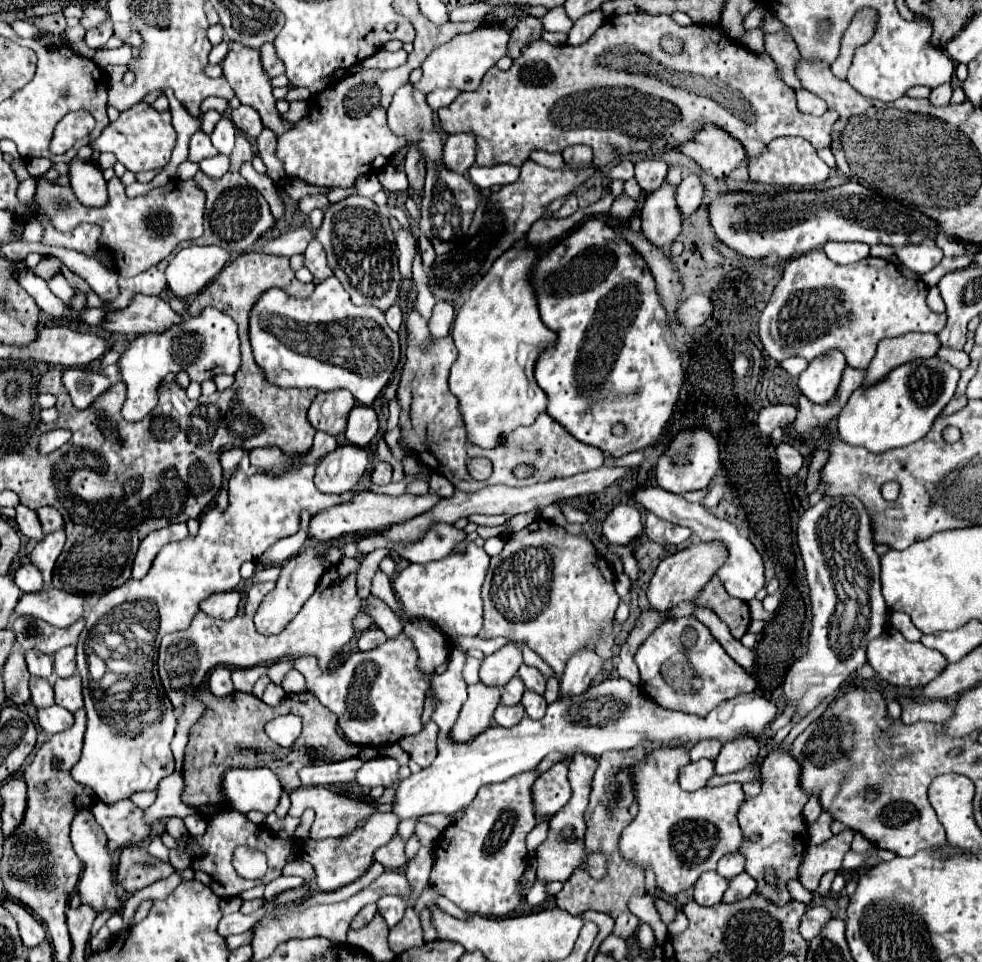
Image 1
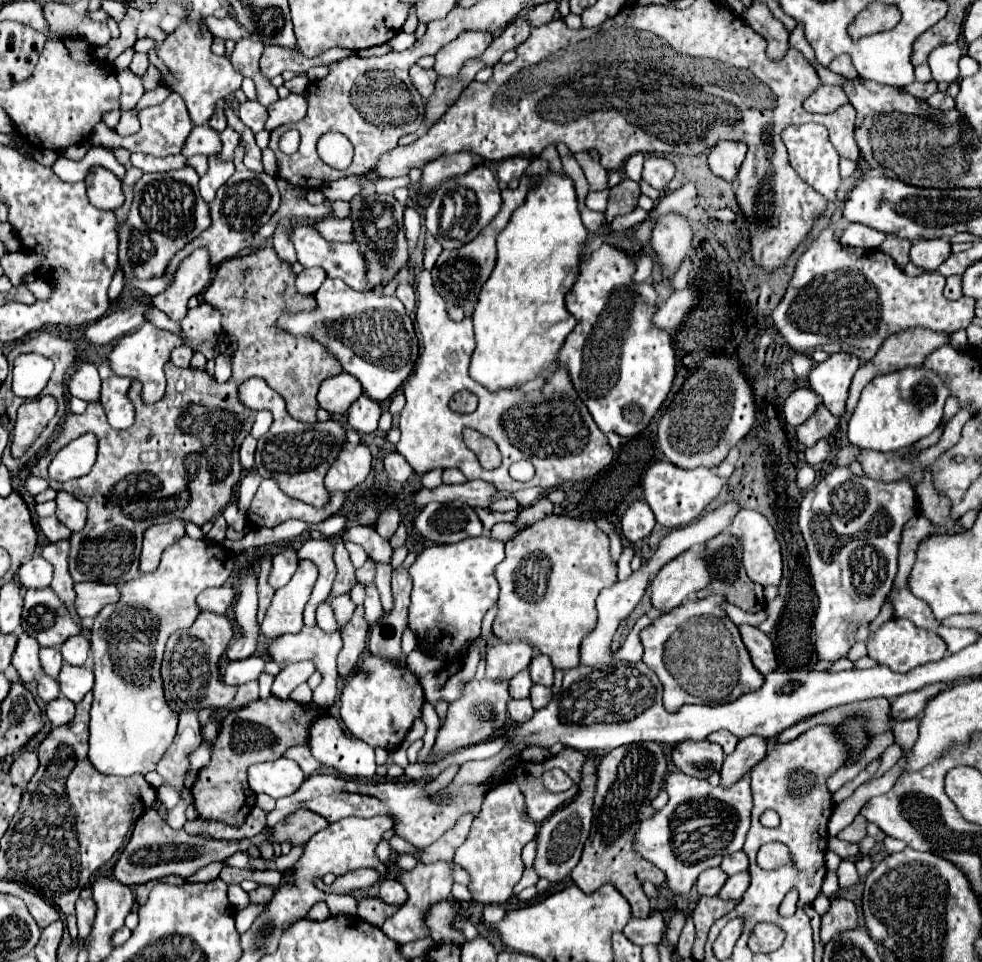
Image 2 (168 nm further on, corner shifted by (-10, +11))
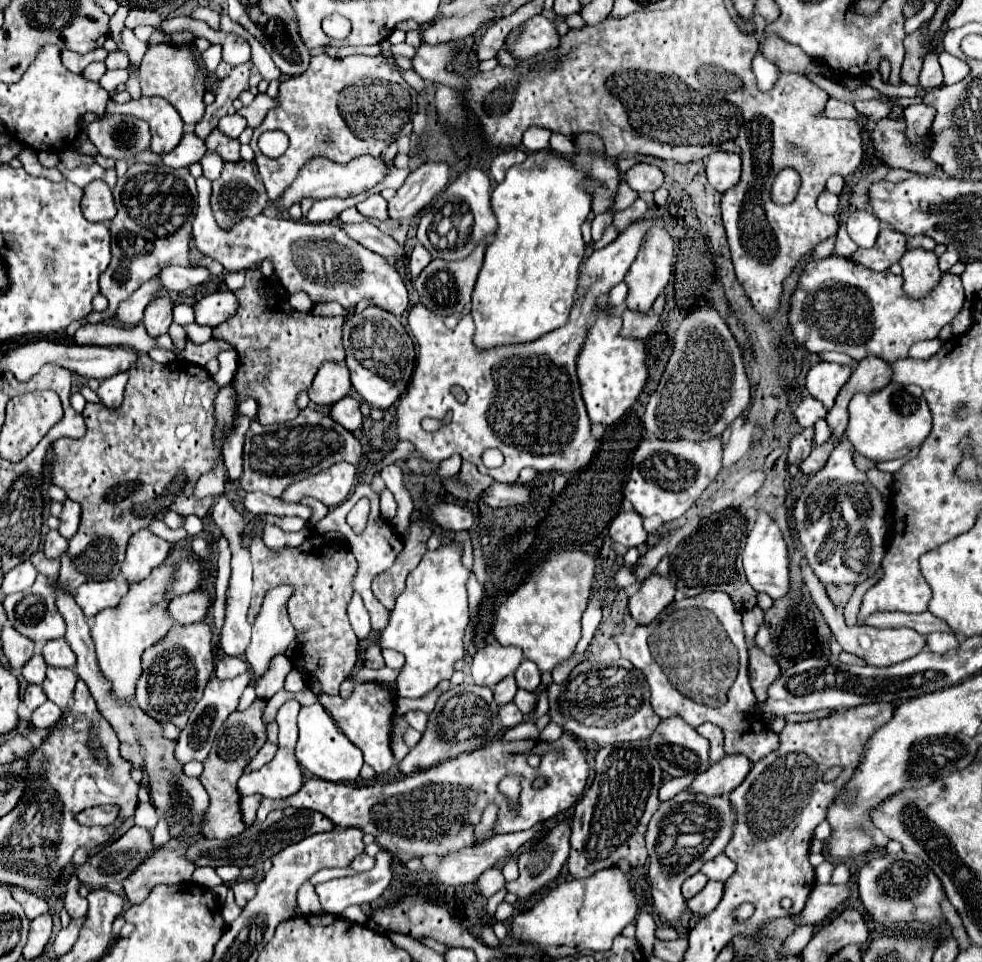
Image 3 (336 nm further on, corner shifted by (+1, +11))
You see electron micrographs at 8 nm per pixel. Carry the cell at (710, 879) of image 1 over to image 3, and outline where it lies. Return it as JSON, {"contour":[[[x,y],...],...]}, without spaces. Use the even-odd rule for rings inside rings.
{"contour":[[[701,872],[693,874],[691,878],[687,878],[685,884],[683,884],[683,896],[685,896],[685,900],[691,900],[695,894],[699,894],[705,888],[705,884],[707,884],[707,876],[703,876]]]}

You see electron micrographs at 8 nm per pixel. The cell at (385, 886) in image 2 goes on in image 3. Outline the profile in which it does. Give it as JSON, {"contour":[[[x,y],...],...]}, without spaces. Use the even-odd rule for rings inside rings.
{"contour":[[[381,850],[375,856],[375,866],[371,870],[317,884],[315,892],[325,912],[343,914],[345,908],[353,904],[361,906],[375,902],[385,892],[391,878],[391,854]]]}

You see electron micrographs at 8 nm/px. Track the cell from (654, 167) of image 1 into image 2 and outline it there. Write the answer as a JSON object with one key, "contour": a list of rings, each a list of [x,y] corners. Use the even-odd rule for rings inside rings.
{"contour":[[[648,156],[642,170],[642,180],[656,190],[664,190],[674,178],[674,164],[662,156]]]}

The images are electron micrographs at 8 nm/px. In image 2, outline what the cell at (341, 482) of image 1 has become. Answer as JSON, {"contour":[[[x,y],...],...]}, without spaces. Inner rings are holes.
{"contour":[[[358,444],[356,448],[348,448],[346,452],[342,452],[342,456],[338,456],[338,460],[330,466],[324,478],[328,494],[350,492],[358,484],[362,484],[370,474],[370,462],[370,450],[364,444]]]}

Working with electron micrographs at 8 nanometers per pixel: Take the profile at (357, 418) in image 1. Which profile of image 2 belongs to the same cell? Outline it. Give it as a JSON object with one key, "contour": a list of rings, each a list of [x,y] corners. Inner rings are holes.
{"contour":[[[362,394],[350,408],[348,408],[348,424],[362,434],[370,434],[378,426],[380,418],[380,404],[370,400],[366,394]]]}

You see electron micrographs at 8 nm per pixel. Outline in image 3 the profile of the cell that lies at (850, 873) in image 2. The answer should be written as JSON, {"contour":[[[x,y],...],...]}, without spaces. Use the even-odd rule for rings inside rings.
{"contour":[[[825,860],[815,868],[815,879],[818,884],[829,884],[834,870],[834,865]]]}

